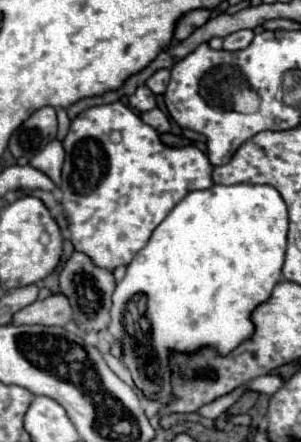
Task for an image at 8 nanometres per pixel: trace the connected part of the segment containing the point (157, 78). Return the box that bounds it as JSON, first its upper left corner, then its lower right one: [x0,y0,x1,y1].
[147,70,169,94]

